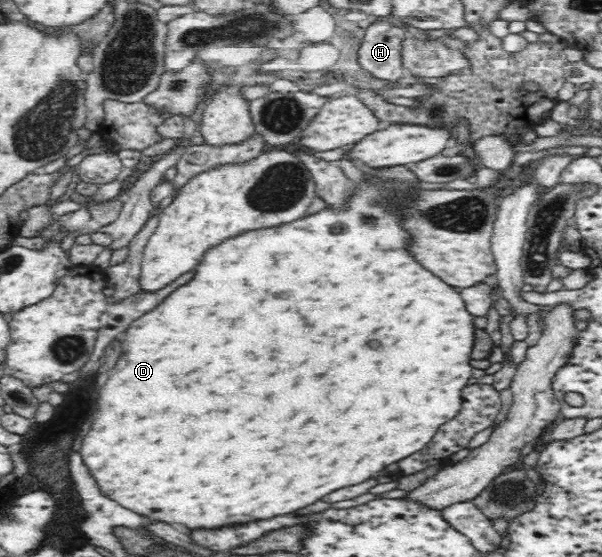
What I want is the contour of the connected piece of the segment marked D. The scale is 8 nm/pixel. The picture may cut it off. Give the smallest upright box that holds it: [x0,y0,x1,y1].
[81,167,474,533]

